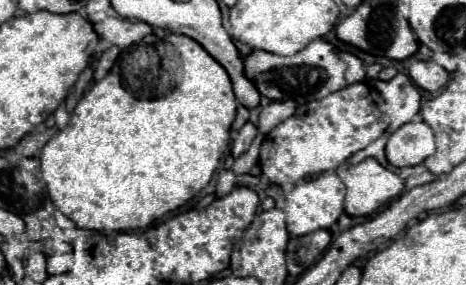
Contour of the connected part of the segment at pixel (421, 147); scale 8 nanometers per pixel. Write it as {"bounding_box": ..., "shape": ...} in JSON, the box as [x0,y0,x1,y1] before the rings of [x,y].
{"bounding_box":[386,121,436,169],"shape":[[[410,121],[388,137],[386,159],[394,169],[414,167],[434,155],[436,141],[424,121]]]}

